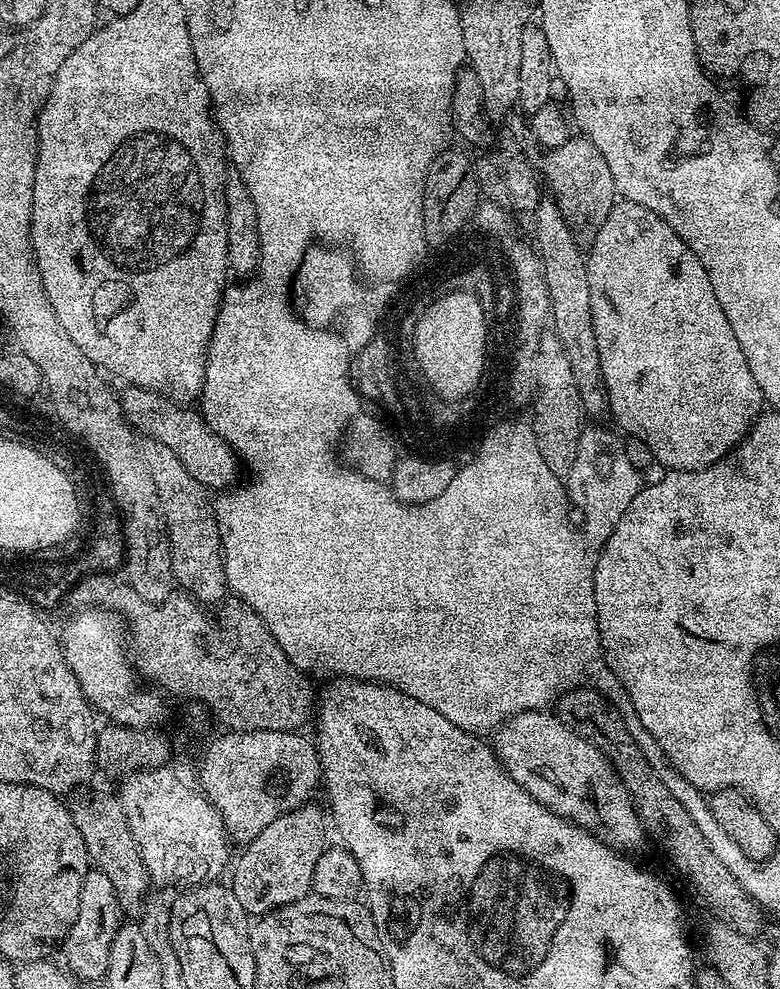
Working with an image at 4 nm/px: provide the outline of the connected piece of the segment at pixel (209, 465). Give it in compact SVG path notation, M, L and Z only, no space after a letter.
M128 386L122 393L127 397L125 403L131 416L130 424L141 433L144 431L145 437L166 442L166 446L170 446L170 450L182 458L182 466L186 466L186 470L190 470L190 474L194 474L194 478L198 478L205 488L224 490L237 483L238 460L232 447L210 427L199 411L191 412L188 409L191 407L152 392L149 388Z

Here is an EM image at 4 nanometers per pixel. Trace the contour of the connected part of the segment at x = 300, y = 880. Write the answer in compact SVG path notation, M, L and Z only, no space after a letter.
M306 803L301 808L274 818L274 822L270 822L270 826L266 826L262 834L258 834L258 838L243 845L241 852L244 853L237 860L235 857L230 887L234 898L238 898L242 910L249 917L262 917L312 892L314 866L326 847L326 816L325 813L324 816L320 813L320 808L315 803Z

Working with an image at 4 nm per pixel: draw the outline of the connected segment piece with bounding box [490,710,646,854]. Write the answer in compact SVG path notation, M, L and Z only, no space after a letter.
M548 710L523 712L511 716L507 722L495 729L490 743L504 769L514 778L514 782L518 782L539 804L549 808L554 815L570 820L579 828L585 828L593 834L603 833L603 828L608 824L606 843L610 848L632 854L635 848L643 846L644 840L646 841L644 826L611 762L589 740L579 736L569 724L562 723L559 716Z

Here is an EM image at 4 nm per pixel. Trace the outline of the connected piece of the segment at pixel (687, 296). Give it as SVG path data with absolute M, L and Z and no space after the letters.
M621 199L610 210L606 222L598 230L598 234L586 252L588 262L588 281L590 282L590 310L594 318L594 334L598 338L598 358L602 362L602 378L608 391L608 407L613 416L625 429L625 433L642 438L646 446L650 446L654 460L662 463L665 469L674 472L697 472L700 468L718 462L722 457L743 440L752 428L756 417L761 415L762 397L758 382L754 382L754 374L750 374L750 366L746 366L746 354L742 354L742 346L734 338L734 330L730 330L730 322L726 322L726 314L722 314L722 306L718 306L718 298L714 294L714 286L710 286L710 278L702 266L702 262L654 214L654 210L646 210L646 206L638 206L638 202Z

